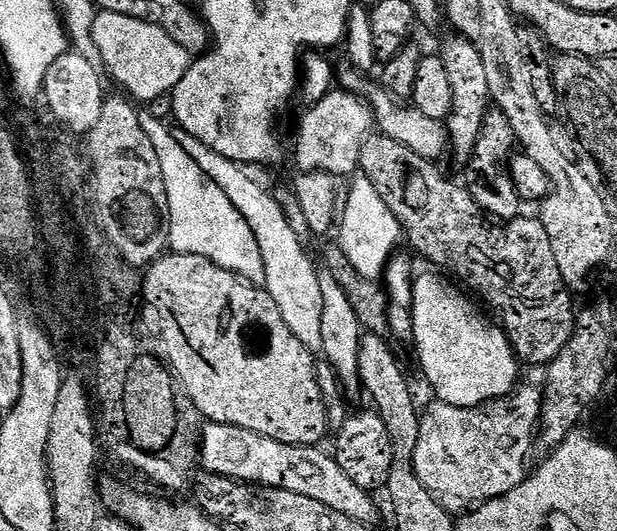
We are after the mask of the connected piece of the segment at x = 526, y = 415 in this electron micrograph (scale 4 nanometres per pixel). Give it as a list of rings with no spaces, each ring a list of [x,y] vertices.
[[[520,387],[488,405],[437,405],[434,411],[420,416],[414,473],[439,508],[448,513],[465,513],[511,493],[511,489],[525,480],[525,462],[529,459],[529,450],[535,447],[542,394],[537,387]]]

